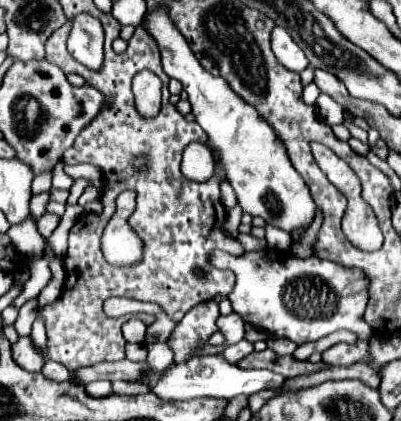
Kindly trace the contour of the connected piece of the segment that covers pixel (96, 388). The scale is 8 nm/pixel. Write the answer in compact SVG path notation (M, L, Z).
M99 380L99 382L91 382L85 386L87 394L93 396L93 398L105 398L109 394L113 394L113 388L111 388L111 382L105 382L105 380Z

